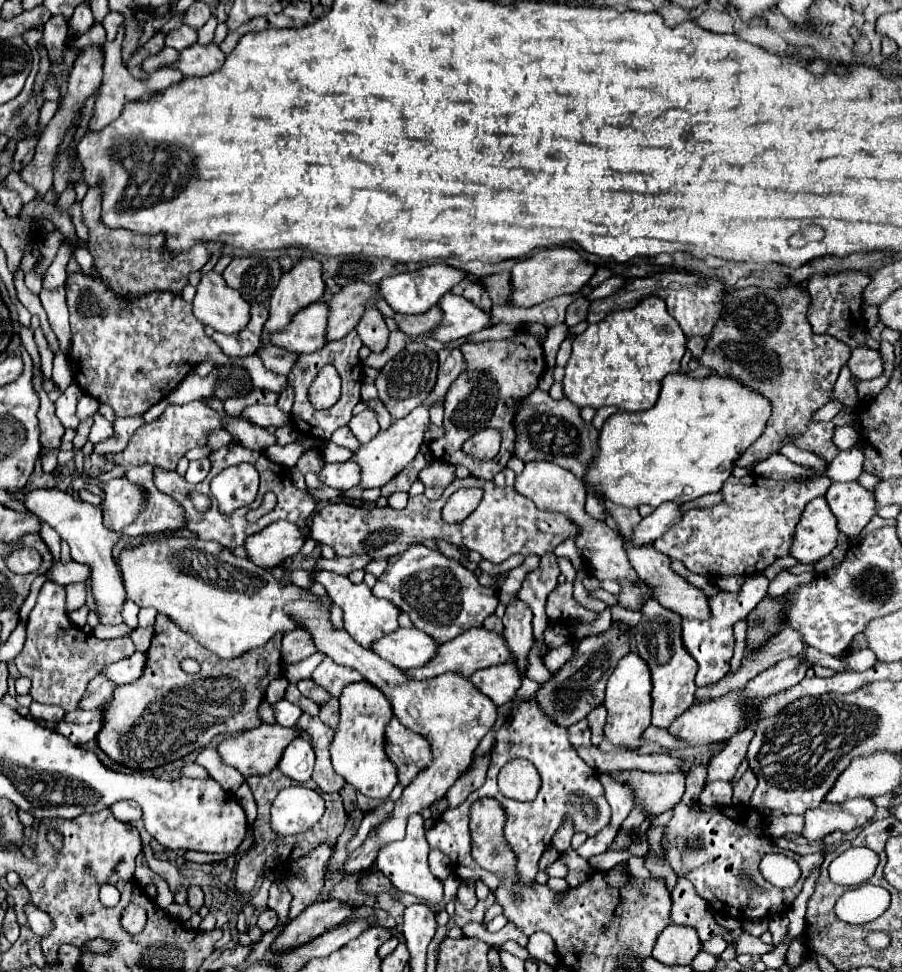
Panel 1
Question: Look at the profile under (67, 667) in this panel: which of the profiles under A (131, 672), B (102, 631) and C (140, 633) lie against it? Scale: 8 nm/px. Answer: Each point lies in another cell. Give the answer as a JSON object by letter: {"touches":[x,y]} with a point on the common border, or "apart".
{"A":{"touches":[115,661]},"B":{"touches":[109,638]},"C":{"touches":[132,642]}}

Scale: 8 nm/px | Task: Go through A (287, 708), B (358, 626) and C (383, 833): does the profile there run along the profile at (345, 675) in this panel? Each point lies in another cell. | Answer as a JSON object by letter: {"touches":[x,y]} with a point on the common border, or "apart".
{"A":"apart","B":"apart","C":{"touches":[346,665]}}

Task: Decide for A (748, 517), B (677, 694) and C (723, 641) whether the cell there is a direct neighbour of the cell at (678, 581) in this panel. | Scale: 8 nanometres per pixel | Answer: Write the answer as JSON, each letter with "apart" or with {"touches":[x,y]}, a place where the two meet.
{"A":{"touches":[660,552]},"B":{"touches":[667,607]},"C":{"touches":[703,620]}}

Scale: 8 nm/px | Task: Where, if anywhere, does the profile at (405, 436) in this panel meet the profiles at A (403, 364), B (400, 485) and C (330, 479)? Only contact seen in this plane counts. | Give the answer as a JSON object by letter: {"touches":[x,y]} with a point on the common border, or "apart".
{"A":{"touches":[406,414]},"B":{"touches":[399,471]},"C":{"touches":[359,471]}}

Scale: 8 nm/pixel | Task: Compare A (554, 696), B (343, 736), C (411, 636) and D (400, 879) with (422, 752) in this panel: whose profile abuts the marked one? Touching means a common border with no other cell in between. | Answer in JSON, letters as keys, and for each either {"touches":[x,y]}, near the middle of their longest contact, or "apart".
{"A":"apart","B":{"touches":[386,752]},"C":"apart","D":"apart"}

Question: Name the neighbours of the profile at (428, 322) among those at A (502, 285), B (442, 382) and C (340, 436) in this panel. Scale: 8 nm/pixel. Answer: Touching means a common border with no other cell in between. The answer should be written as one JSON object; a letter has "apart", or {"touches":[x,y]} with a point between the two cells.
{"A":"apart","B":"apart","C":"apart"}

